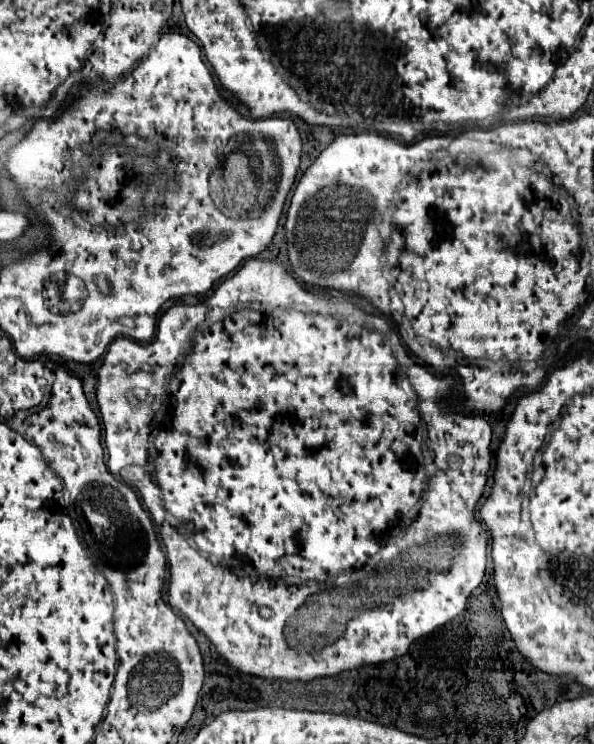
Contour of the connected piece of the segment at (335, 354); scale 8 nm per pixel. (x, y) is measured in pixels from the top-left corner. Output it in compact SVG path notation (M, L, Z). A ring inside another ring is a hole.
M251 258L251 260L249 260L249 262L245 262L245 264L243 264L243 266L241 266L241 268L239 268L239 270L237 270L237 272L235 272L235 274L233 274L233 276L231 276L231 278L227 278L227 280L225 280L225 282L223 282L223 284L221 284L221 286L219 286L219 288L217 288L217 292L215 292L215 296L213 296L213 298L209 298L209 300L207 300L207 302L205 302L205 304L201 304L201 306L187 306L187 304L175 304L175 306L173 306L173 308L169 308L169 310L167 310L167 312L165 312L165 314L163 314L163 316L161 316L161 320L159 320L159 326L157 326L157 328L159 328L159 330L157 330L157 334L155 334L155 340L153 340L153 342L149 342L149 344L139 344L139 342L133 342L133 340L129 340L129 338L117 338L117 340L115 340L115 342L113 342L113 344L111 344L111 346L109 346L109 352L107 352L107 356L105 356L105 360L103 360L103 366L101 366L101 370L99 370L99 384L97 384L97 402L99 402L99 410L101 410L101 418L103 418L103 424L105 424L105 444L107 444L107 450L109 450L109 462L107 462L107 466L109 466L109 470L111 470L111 474L117 474L117 476L121 476L121 478L125 478L125 474L127 474L127 470L129 470L129 468L131 468L131 466L141 466L141 468L143 468L143 470L147 470L147 474L145 474L145 476L143 476L143 478L141 478L141 480L133 480L133 482L131 482L131 484L129 484L129 486L135 486L135 488L137 488L137 490L139 490L139 492L141 492L141 496L143 496L143 500L145 500L145 504L147 504L147 506L149 506L149 512L151 512L151 514L153 514L153 520L155 520L155 524L157 524L157 526L159 526L159 528L161 528L161 536L163 536L163 544L165 544L165 550L167 550L167 560L169 560L169 570L171 570L171 584L169 584L169 604L171 604L171 606L173 606L173 608L175 608L175 610L179 610L179 612L183 612L183 614L185 614L185 616L187 616L187 618L189 618L189 620L191 620L191 622L193 622L193 624L195 624L195 626L197 626L197 628L199 628L199 630L201 630L201 632L205 632L205 634L207 634L207 638L209 638L209 640L211 640L211 642L213 642L213 644L215 644L215 648L217 648L217 652L219 652L219 654L221 654L221 656L223 656L223 658L225 658L225 660L227 660L227 662L229 662L229 664L231 664L231 666L233 666L233 668L235 668L235 670L239 670L239 672L245 672L245 674L257 674L257 676L261 676L261 678L281 678L281 680L303 680L303 682L309 682L309 680L313 680L313 678L319 678L319 676L335 676L335 674L341 674L341 672L345 672L345 670L353 670L353 668L359 668L359 666L363 666L363 664L381 664L381 662L389 662L389 660L395 660L395 658L399 658L399 656L403 656L403 654L405 654L405 652L407 652L407 650L409 650L409 646L411 646L411 644L413 644L413 642L415 642L415 640L417 640L417 638L423 638L423 636L427 636L427 634L431 634L431 632L433 632L433 630L437 630L437 628L439 628L439 626L443 626L443 624L447 624L447 622L449 622L449 620L453 620L453 618L455 618L455 616L459 616L459 614L461 614L461 612L463 612L463 610L465 610L465 604L467 604L467 598L469 598L469 596L471 596L471 592L473 592L473 590L475 590L475 588L477 588L477 586L479 586L479 584L481 584L481 580L483 580L483 574L485 574L485 566L487 566L487 546L489 546L489 541L490 541L490 534L489 534L489 532L488 532L488 531L487 531L487 530L486 530L486 529L485 529L485 527L484 527L484 526L483 526L483 525L482 525L482 524L481 524L481 523L480 523L480 522L479 522L479 521L478 521L478 520L477 520L477 519L476 519L476 517L475 517L475 510L477 510L477 504L479 504L479 500L481 500L481 496L483 496L483 492L485 492L485 484L487 484L487 478L489 478L489 468L491 468L491 452L489 452L489 444L491 444L491 426L490 426L490 425L489 425L489 424L487 424L487 422L485 422L485 420L483 420L483 418L481 418L481 416L463 416L463 414L455 414L455 412L451 412L451 410L449 410L449 402L443 402L443 420L441 420L441 396L439 396L439 394L433 394L433 392L423 392L423 366L417 366L417 364L413 364L413 362L411 362L411 364L407 364L407 366L399 366L399 364L397 364L397 360L395 360L395 356L393 356L393 354L391 354L391 348L389 348L389 340L387 340L387 338L385 338L385 336L381 336L381 334L377 334L377 332L373 332L373 330L371 330L371 328L365 328L365 326L357 326L357 324L347 324L347 322L345 322L345 320L337 320L337 318L327 318L327 316L319 316L319 314L303 314L303 312L297 312L297 310L293 310L293 308L287 308L287 306L297 306L297 300L309 300L309 304L307 304L307 302L305 302L305 304L303 304L303 306L313 306L313 302L315 302L315 300L325 300L325 298L321 298L321 296L315 296L315 294L311 294L311 292L307 292L307 290L305 290L305 288L303 288L303 286L301 286L301 284L299 284L299 282L297 282L297 280L295 280L295 278L293 278L293 276L291 276L291 274L289 274L289 272L285 272L285 266L283 266L283 264L281 264L281 262L279 262L279 260L261 260L261 258ZM255 304L259 304L259 306L263 306L263 308L287 308L287 310L275 310L275 312L273 312L273 314L261 314L261 312L253 312L253 310L239 310L239 308L251 308L251 306L255 306ZM213 306L219 306L219 308L223 308L223 306L225 306L225 308L229 308L229 310L231 310L231 312L233 312L233 310L235 310L235 308L237 308L237 310L239 310L239 312L233 312L233 314L229 314L229 316L227 316L227 318L223 318L223 320L219 320L219 322L213 322L213 324L209 324L209 326L205 326L205 328L201 328L201 330L197 330L197 328L199 328L199 326L201 326L201 324L203 324L203 322L205 322L205 316L207 316L207 312L209 312L209 310L211 310L211 308L213 308ZM175 366L179 366L179 368L177 368L177 372L175 372L175 374L173 374L173 376L171 376L171 380L169 380L169 386L167 386L167 396L165 396L165 398L163 398L163 400L161 400L161 402L157 402L157 406L165 406L165 420L163 420L163 416L159 416L159 424L157 424L157 422L155 422L155 420L157 420L157 410L155 410L155 418L153 418L153 404L155 404L155 400L159 400L159 398L161 398L161 396L163 396L163 392L165 392L165 380L167 380L167 378L169 378L169 374L171 374L171 372L173 372L173 370L175 370ZM443 424L445 424L445 426L447 426L447 428L449 428L449 440L451 440L451 450L453 450L453 454L455 454L455 460L457 460L457 458L459 458L459 460L461 460L461 462L463 462L463 464L461 464L461 462L459 462L459 468L461 468L461 466L463 466L463 468L461 468L461 470L463 470L463 472L461 472L461 474L459 474L459 480L455 480L455 484L453 484L453 480L451 480L451 478L449 478L449 480L447 480L447 478L445 478L445 480L439 480L439 482L441 482L441 484L443 484L443 492L441 492L441 490L439 490L439 492L433 492L433 490L431 490L431 492L427 492L427 490L425 490L425 492L423 492L423 482L425 482L425 472L423 472L423 464L425 464L425 462L423 462L423 456L421 456L421 446L423 446L423 440L425 440L425 436L427 436L427 430L429 430L429 432L433 432L433 434L435 434L435 436L433 436L433 438L431 438L431 452L430 452L430 456L431 456L431 457L432 457L432 459L433 459L433 462L434 462L434 464L435 464L435 466L437 466L437 472L447 472L447 468L451 468L451 456L447 456L447 454L445 454L445 452L447 452L447 428L443 428ZM153 428L159 428L159 432L157 432L157 436L155 436L155 450L157 450L157 454L155 454L155 456L153 456L153 466L151 466L151 468L149 468L149 452L147 452L147 448L149 448L149 436L151 436L151 430L153 430ZM417 502L419 502L419 504L421 504L421 506L419 506L419 510L417 510L417 518L415 518L415 520L411 520L411 518L409 518L409 516L415 516L415 506L417 506ZM385 538L389 538L389 546L391 546L391 548L395 548L395 550L397 550L397 552L399 552L399 560L381 560L381 558L383 558L383 540L385 540ZM213 560L223 560L223 562L225 562L225 566L219 566L219 568L215 568L215 564L213 564ZM233 560L247 560L247 564L243 564L243 566L235 566L235 562L233 562ZM347 598L349 598L349 600L351 600L351 604L349 604L349 608L353 608L353 616L351 616L351 620L349 620L349 622L345 622L345 632L343 632L343 606L345 606L345 608L347 608L347 604L343 604L343 600L347 600ZM261 606L269 606L269 608L271 608L271 610L273 610L273 616L271 616L271 618L261 618L261 614L259 614L259 608L261 608Z

